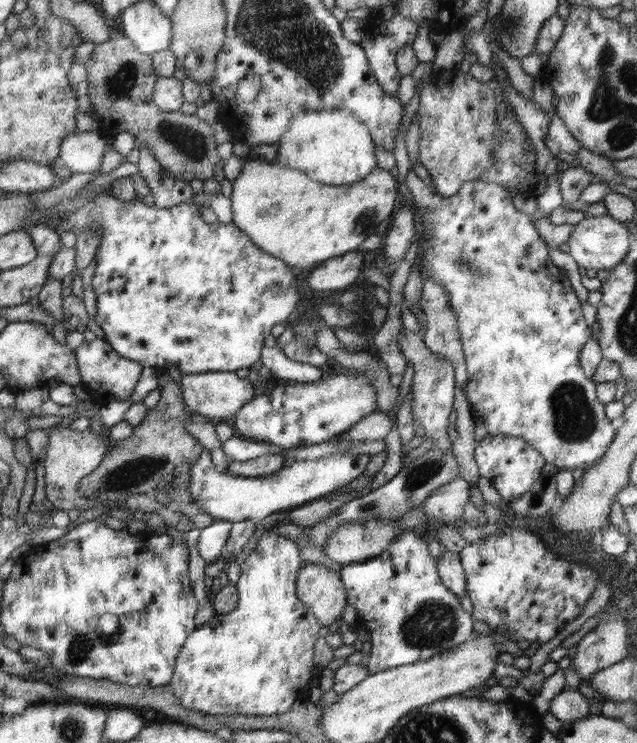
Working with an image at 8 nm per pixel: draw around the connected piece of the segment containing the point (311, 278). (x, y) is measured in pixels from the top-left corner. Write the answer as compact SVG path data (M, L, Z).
M349 252L342 256L330 258L320 266L310 270L306 282L314 290L346 289L358 280L364 266L364 252Z

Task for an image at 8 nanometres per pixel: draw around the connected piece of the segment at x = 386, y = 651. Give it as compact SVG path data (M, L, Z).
M413 531L404 532L383 555L342 567L338 574L351 596L352 618L361 622L372 638L367 664L370 673L422 662L473 640L472 616L460 608L456 593L446 590L438 572L426 540Z

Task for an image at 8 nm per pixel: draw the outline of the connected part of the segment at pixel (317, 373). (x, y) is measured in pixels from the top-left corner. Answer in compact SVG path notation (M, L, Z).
M264 345L261 361L281 382L318 382L324 376L322 369L316 366L290 360L279 347Z

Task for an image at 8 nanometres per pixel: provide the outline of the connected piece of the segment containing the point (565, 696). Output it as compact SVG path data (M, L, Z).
M566 688L552 699L549 711L563 723L582 720L591 714L588 698L577 690Z

